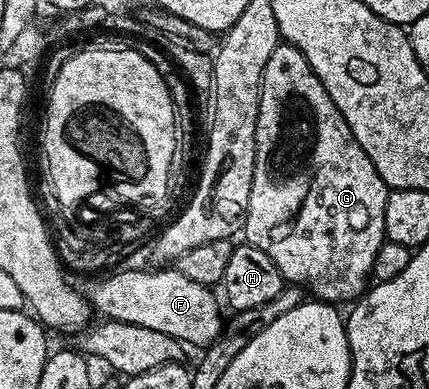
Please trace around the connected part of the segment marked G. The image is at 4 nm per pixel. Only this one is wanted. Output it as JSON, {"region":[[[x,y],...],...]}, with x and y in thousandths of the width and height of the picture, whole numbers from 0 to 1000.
{"region":[[[653,111],[636,131],[636,141],[627,141],[627,162],[618,162],[618,183],[613,185],[613,221],[608,221],[604,293],[594,329],[594,427],[590,429],[585,488],[580,491],[576,555],[566,560],[562,591],[564,607],[576,607],[569,609],[573,627],[608,635],[608,645],[618,645],[618,656],[627,656],[627,666],[636,666],[636,676],[646,676],[646,697],[655,697],[662,725],[704,738],[727,766],[765,779],[825,776],[844,763],[858,740],[872,666],[881,640],[897,622],[897,542],[904,499],[904,476],[893,468],[888,450],[879,450],[879,429],[869,429],[860,398],[851,398],[841,368],[832,368],[814,316],[795,296],[786,265],[776,265],[767,234],[758,234],[748,203],[739,203],[730,172],[720,172],[706,134],[681,116]]]}

